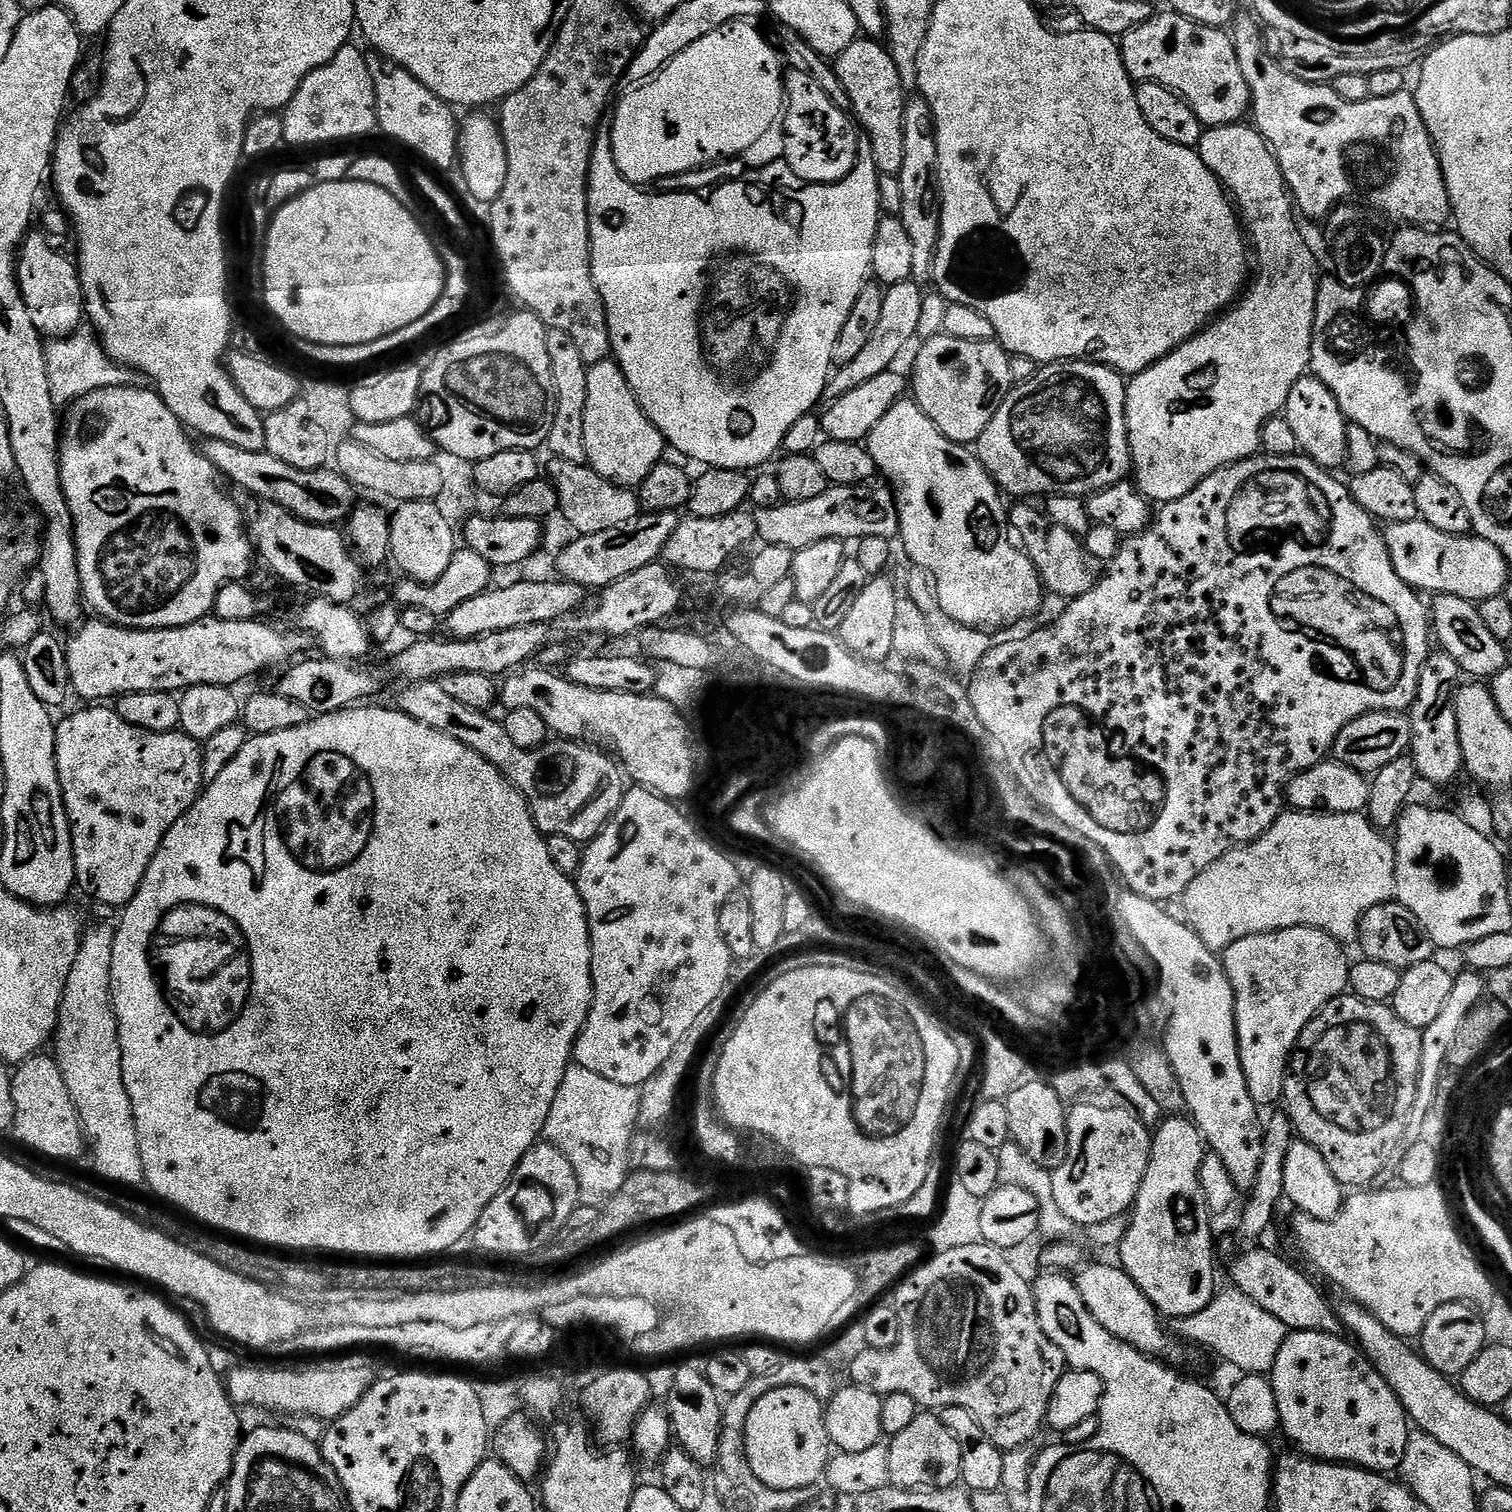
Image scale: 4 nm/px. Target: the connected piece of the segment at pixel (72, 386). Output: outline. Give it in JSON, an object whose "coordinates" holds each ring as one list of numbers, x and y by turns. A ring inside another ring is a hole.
{"coordinates":[[81,330,61,340,52,340,45,347,46,374,50,374,50,394,58,406,71,405,81,397,102,388,129,386,133,383,131,368,123,368,109,358,100,343,99,336,92,330]]}

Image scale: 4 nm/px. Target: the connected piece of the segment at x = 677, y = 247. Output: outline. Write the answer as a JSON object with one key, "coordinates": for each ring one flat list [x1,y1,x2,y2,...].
{"coordinates":[[609,119,596,134,596,148,592,151,592,165,588,171,588,233,592,247,592,277,594,286,598,286,598,294,602,294,602,302,608,315,612,356,620,365,622,374,626,374,626,382,642,406,646,418,650,418,652,425,664,435,667,447,682,450,682,454,690,454,690,458,694,458,699,464,708,468,724,468,727,471,742,473,747,473,751,470,750,468,759,469,764,466,759,466,759,464,766,463,776,451,779,453,783,449,786,434,791,430,794,422,811,413,816,408,814,407,816,403,821,403,823,390,834,368,832,359,834,346,838,342,838,334,842,334,842,326,846,326,846,318,850,318,850,310,854,310,854,301,858,299,862,286,869,279,874,234,878,230,878,222,882,215,878,198,878,182,882,173,874,162,872,145,867,142,861,143,856,165,841,172,833,172,826,180,808,180,803,184,760,184,760,176,756,176,756,180,736,180,740,172,732,172,732,160,728,160,728,156,716,156,716,160,720,160,720,168,716,168,720,176,700,176,700,172,704,172,704,164,692,164,692,168,680,168,680,172,676,172,676,192,672,192,672,196,640,196,640,192,632,192,632,188,628,188,628,184,624,184,620,176,616,176,616,172,624,172,624,168,620,168,620,160,616,160,616,142,616,123]]}

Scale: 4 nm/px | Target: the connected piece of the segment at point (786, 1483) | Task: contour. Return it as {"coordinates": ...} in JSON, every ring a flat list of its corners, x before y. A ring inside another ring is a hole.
{"coordinates":[[796,1386,770,1390,750,1410,746,1421,746,1454,750,1458,750,1470,774,1490,798,1490,819,1485,825,1479,830,1463,830,1441,824,1417,825,1401,819,1400,807,1390]]}

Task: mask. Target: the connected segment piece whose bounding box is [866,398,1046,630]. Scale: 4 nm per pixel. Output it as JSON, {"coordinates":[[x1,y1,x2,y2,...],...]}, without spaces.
{"coordinates":[[902,398,882,414,878,426,870,430,866,447,870,458,874,458,877,473,896,493,899,543,904,543,904,552,912,559,913,565,924,567,931,574,941,613,966,628,993,630,1008,628,1039,610,1046,597,1046,589,1040,582,1036,567,1010,535,1009,509,1006,504,1004,508,1005,497,1000,487,992,481,992,475,984,469,971,447,950,442,950,438,946,438,930,418,926,418,912,398]]}

